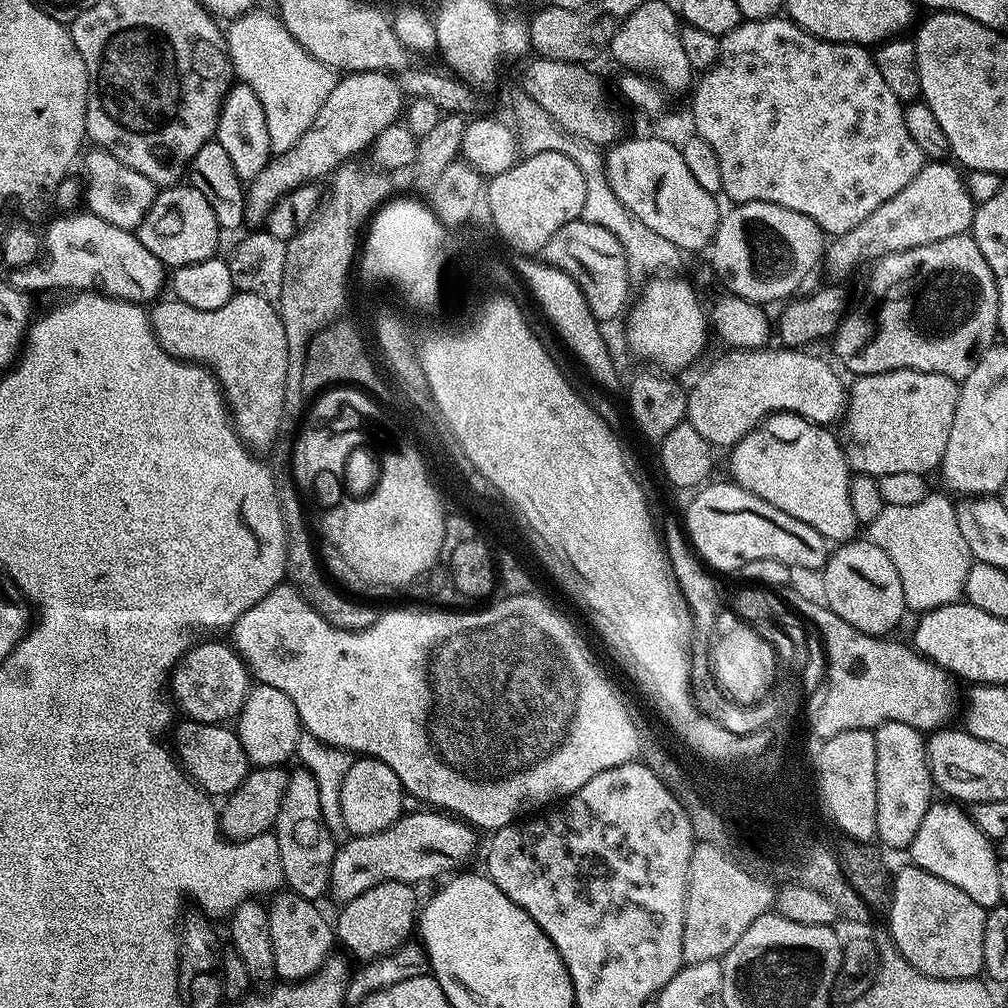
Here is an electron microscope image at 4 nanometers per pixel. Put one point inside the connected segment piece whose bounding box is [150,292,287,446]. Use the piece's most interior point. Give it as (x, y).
(243, 343)

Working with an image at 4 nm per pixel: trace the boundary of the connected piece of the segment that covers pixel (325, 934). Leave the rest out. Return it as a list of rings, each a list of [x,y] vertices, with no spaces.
[[[285,892],[268,910],[268,934],[273,948],[275,975],[284,982],[300,982],[315,975],[324,965],[332,944],[335,945],[335,929],[316,908],[315,903],[302,899],[292,892]]]

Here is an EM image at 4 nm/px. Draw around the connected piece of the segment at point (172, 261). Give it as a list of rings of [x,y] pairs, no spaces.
[[[177,182],[157,191],[148,213],[142,218],[138,235],[142,246],[146,246],[154,258],[175,270],[187,264],[213,259],[217,255],[216,247],[220,244],[222,229],[202,190],[187,182]]]

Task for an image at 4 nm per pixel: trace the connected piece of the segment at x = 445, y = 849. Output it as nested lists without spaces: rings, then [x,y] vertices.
[[[440,810],[420,811],[424,812],[409,811],[401,815],[386,830],[352,836],[341,843],[332,859],[331,895],[336,895],[340,902],[347,902],[384,882],[396,880],[415,885],[418,880],[438,876],[450,867],[460,868],[470,863],[476,852],[477,829]]]

